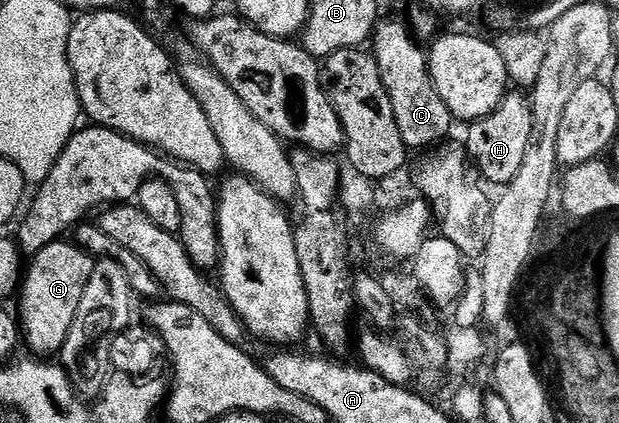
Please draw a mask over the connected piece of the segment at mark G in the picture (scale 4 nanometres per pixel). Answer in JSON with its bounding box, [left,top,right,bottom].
[17,242,96,357]

